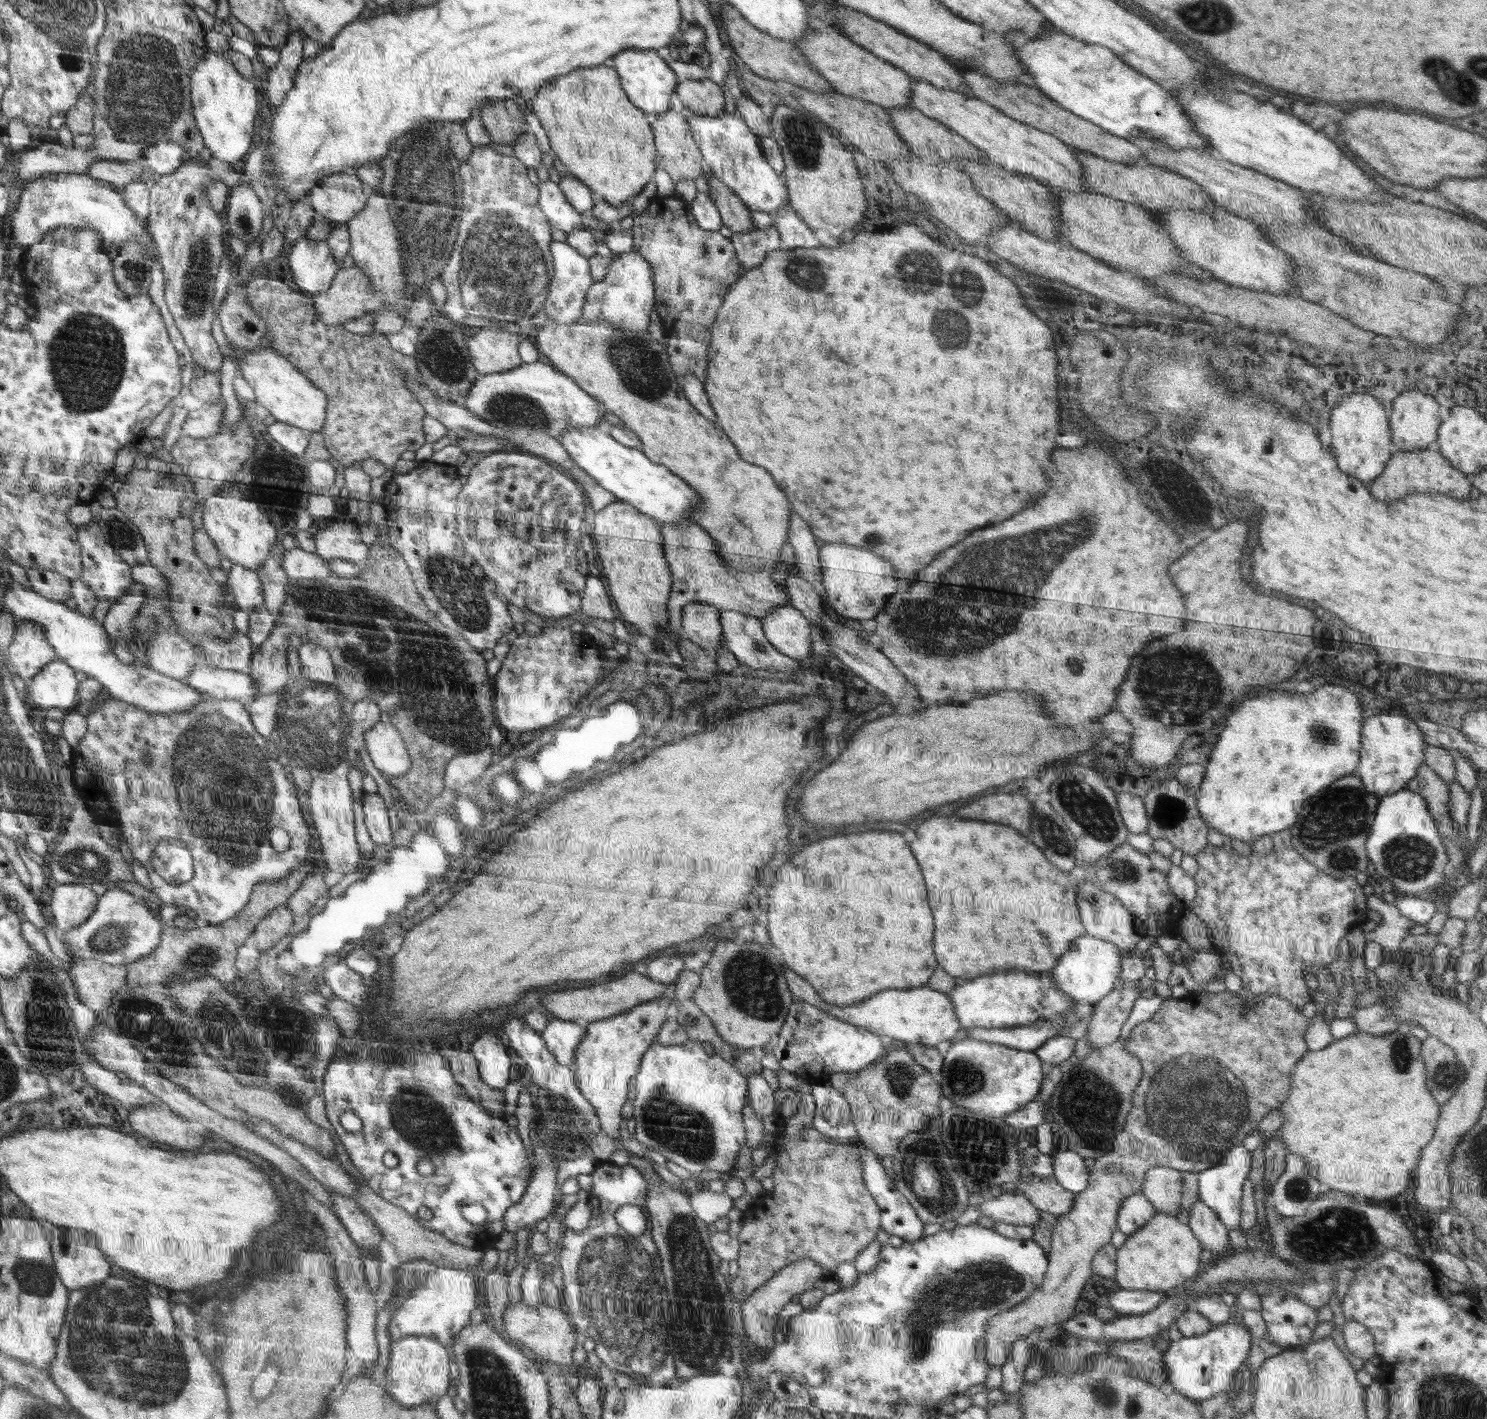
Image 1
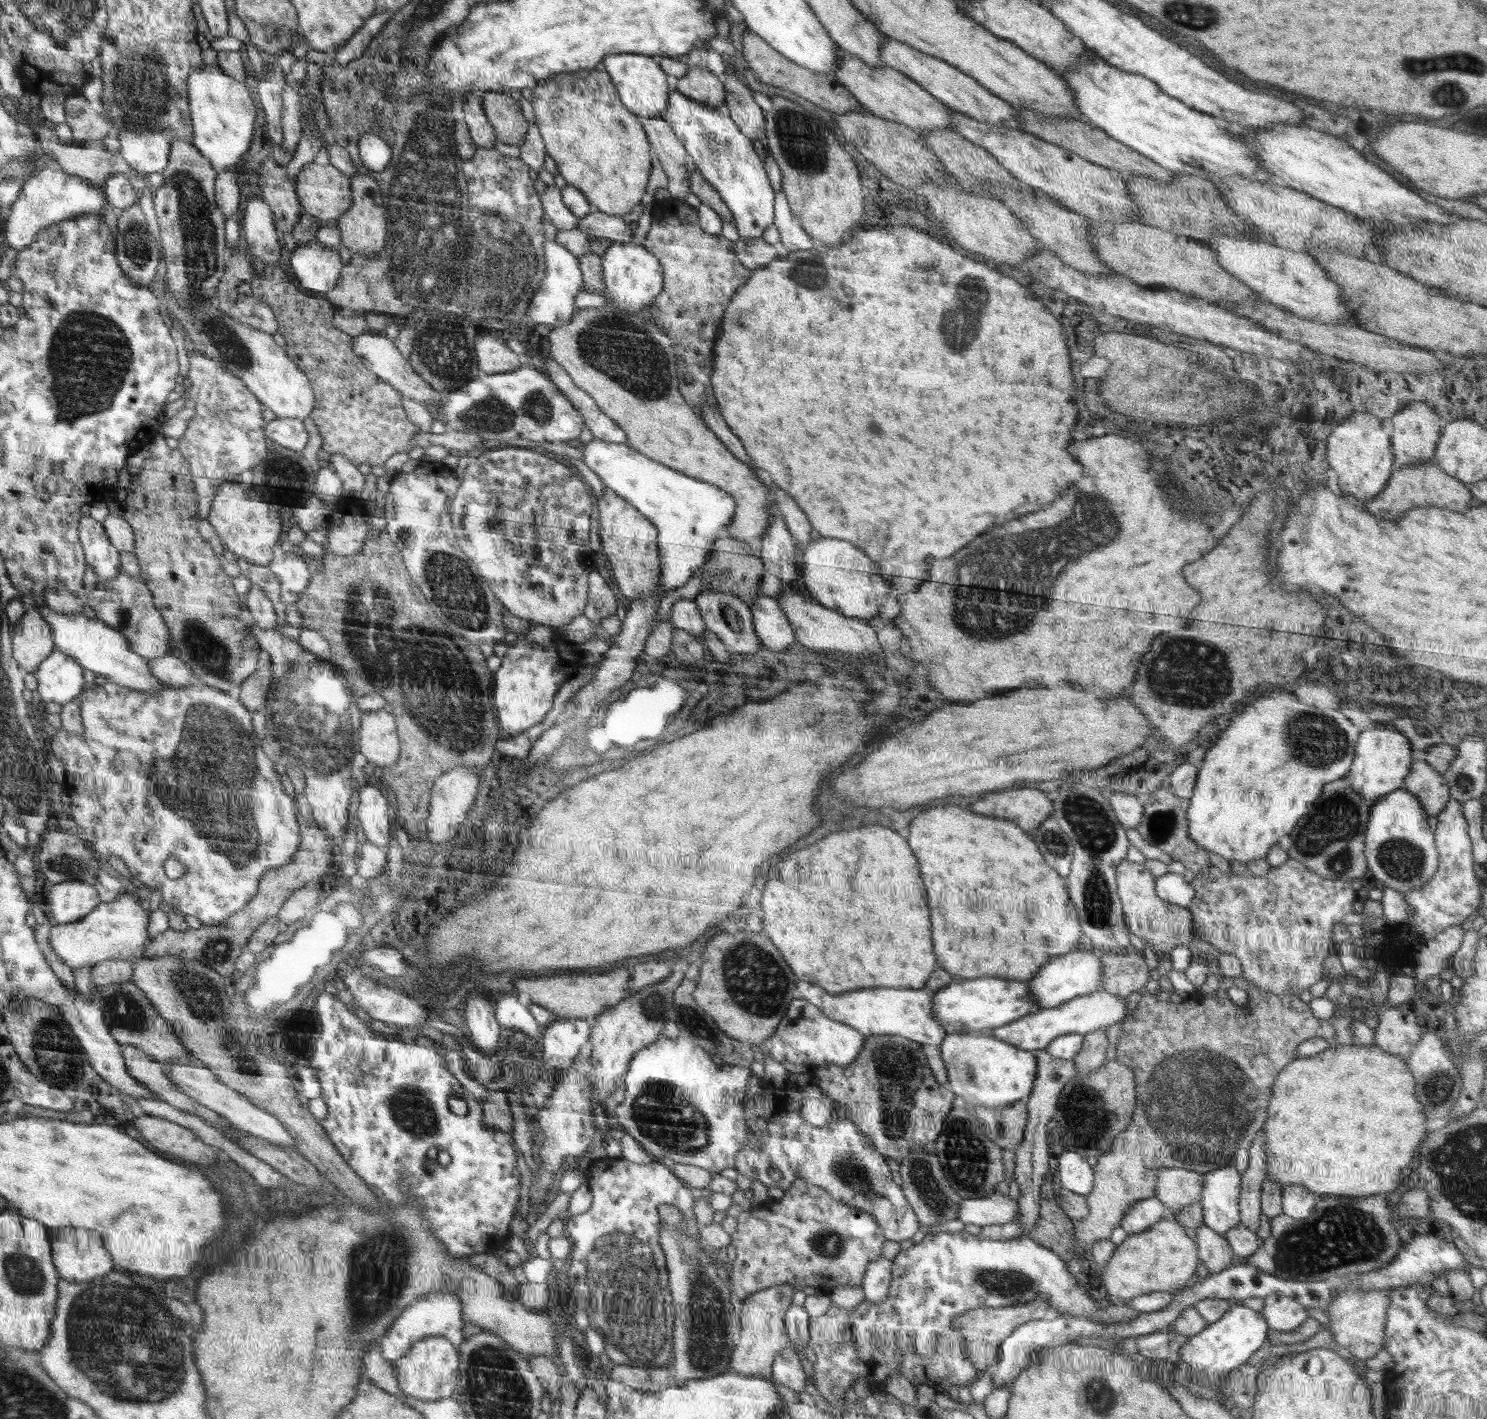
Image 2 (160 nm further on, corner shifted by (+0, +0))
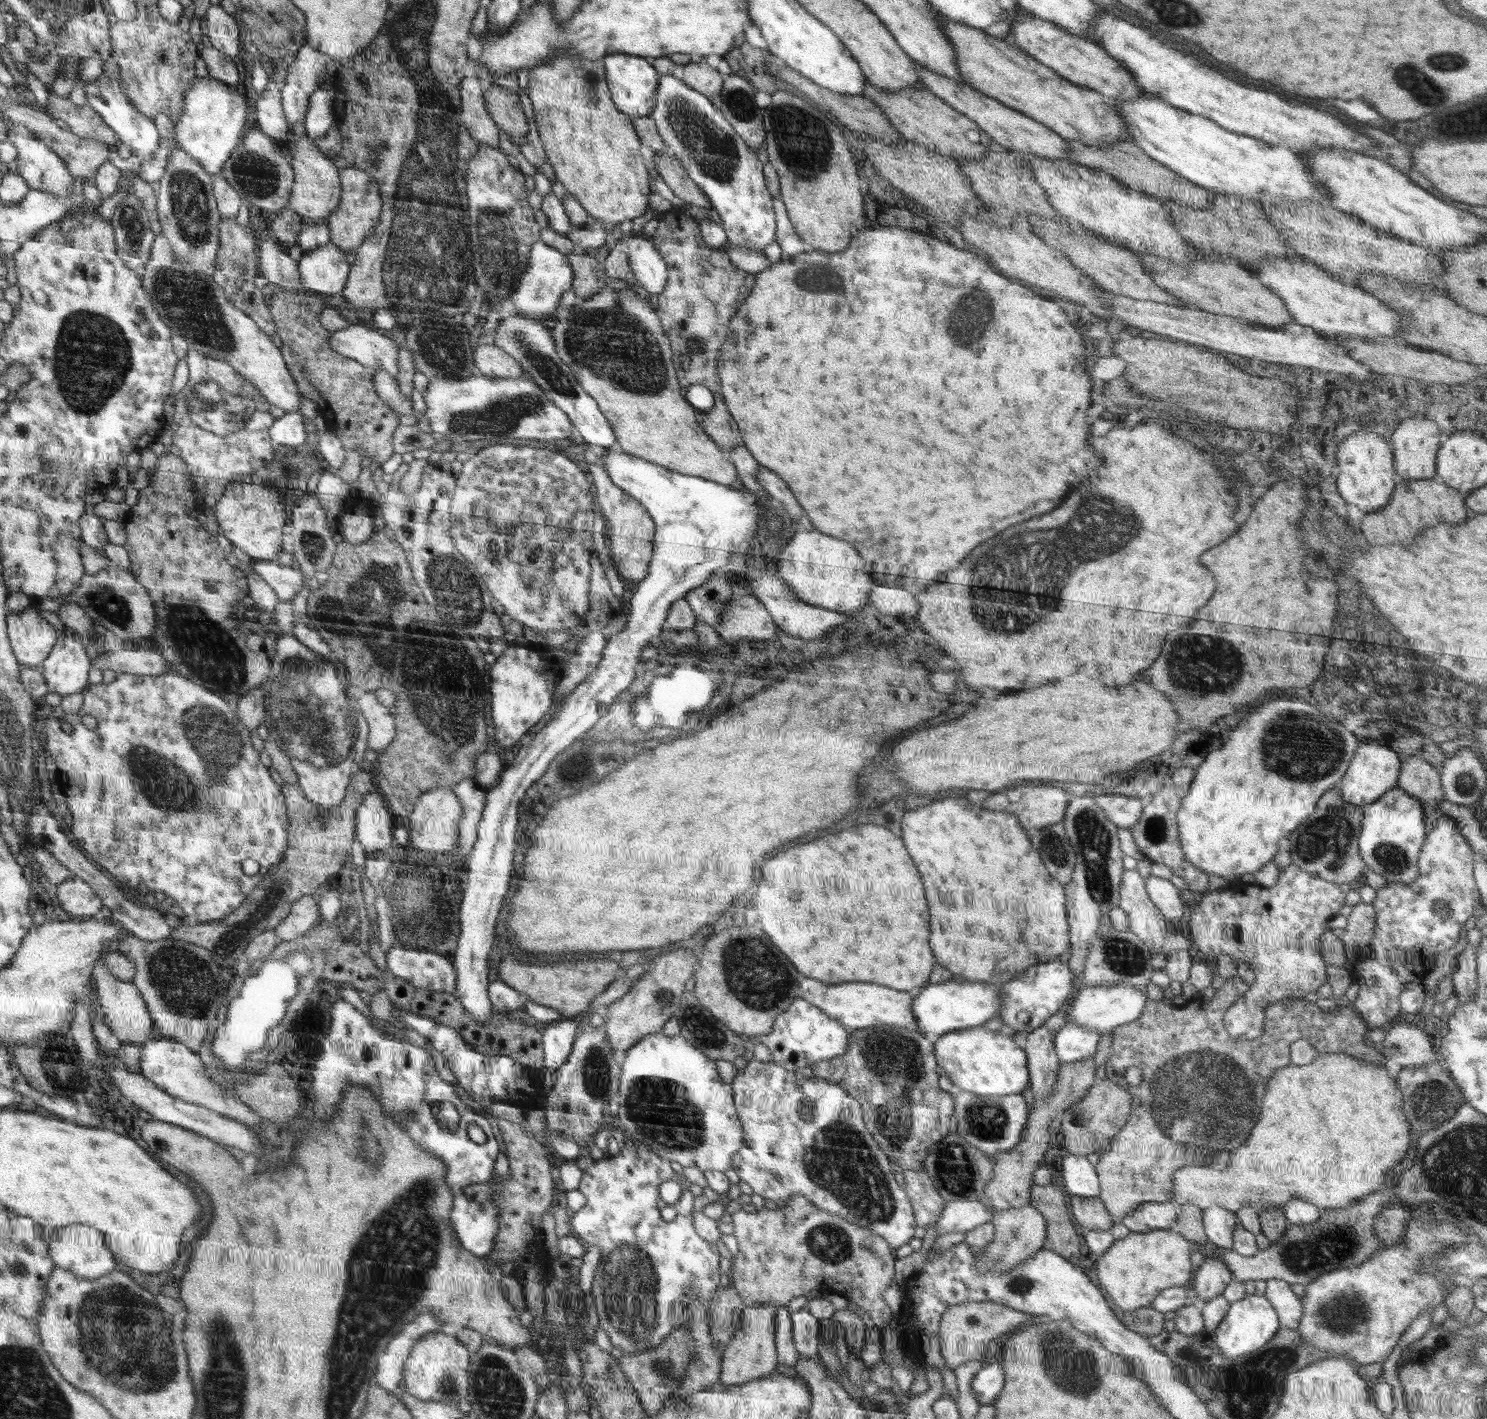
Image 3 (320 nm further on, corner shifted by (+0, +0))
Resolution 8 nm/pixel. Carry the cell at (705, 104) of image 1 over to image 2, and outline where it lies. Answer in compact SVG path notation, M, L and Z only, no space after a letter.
M704 65L690 67L682 78L677 79L676 91L713 109L726 100L723 78L714 75Z

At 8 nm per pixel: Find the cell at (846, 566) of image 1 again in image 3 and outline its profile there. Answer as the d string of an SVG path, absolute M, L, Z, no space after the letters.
M818 530L796 532L779 553L776 576L782 579L790 591L806 604L849 613L868 602L868 592L875 582L864 572L864 560L858 552L838 538L822 534Z

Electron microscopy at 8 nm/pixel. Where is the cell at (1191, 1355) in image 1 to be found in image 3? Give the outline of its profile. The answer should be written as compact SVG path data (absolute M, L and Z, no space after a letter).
M1249 1291L1244 1298L1231 1302L1224 1321L1212 1334L1212 1340L1224 1356L1233 1359L1258 1350L1270 1342L1279 1329L1278 1313L1272 1303L1264 1295Z

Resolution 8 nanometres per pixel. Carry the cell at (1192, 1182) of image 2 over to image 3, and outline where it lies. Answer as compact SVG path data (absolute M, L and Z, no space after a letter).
M1319 1055L1310 1065L1290 1065L1276 1070L1262 1098L1260 1120L1250 1131L1248 1142L1226 1156L1228 1168L1219 1171L1210 1165L1200 1165L1177 1170L1172 1174L1173 1197L1170 1201L1178 1205L1194 1203L1203 1211L1217 1206L1236 1213L1249 1204L1258 1214L1273 1206L1282 1209L1294 1198L1302 1198L1321 1210L1352 1206L1380 1184L1385 1186L1394 1164L1406 1154L1411 1128L1408 1128L1402 1106L1403 1094L1386 1066L1370 1065L1370 1062L1350 1055Z

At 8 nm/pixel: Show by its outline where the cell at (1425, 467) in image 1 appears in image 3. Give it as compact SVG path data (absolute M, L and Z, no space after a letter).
M1437 474L1430 480L1397 480L1391 499L1386 506L1376 512L1365 514L1360 530L1367 544L1410 544L1421 531L1441 522L1448 524L1464 524L1468 518L1464 494L1443 483Z

